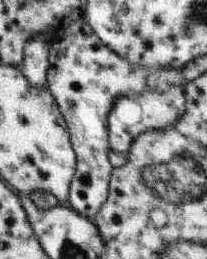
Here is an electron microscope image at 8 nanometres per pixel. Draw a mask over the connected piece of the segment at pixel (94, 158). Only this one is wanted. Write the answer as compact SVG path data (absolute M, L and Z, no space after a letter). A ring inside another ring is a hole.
M85 17L65 28L49 49L47 87L67 123L76 154L76 170L70 182L67 206L80 215L93 218L107 200L109 178L114 172L109 161L107 122L113 102L125 94L143 94L143 90L157 90L161 94L169 86L184 89L187 82L182 69L177 67L161 67L157 72L150 72L129 63L105 45L91 30Z

